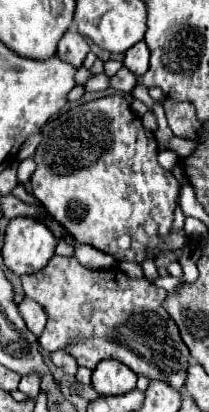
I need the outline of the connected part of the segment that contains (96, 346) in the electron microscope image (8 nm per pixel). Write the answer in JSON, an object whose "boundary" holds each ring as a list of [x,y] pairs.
{"boundary":[[[56,255],[44,271],[38,271],[34,275],[22,275],[22,289],[26,297],[34,299],[48,315],[46,327],[40,335],[40,347],[46,351],[66,351],[72,355],[78,365],[84,365],[88,369],[94,369],[96,363],[102,359],[118,359],[126,363],[132,371],[146,375],[148,379],[162,379],[170,383],[174,389],[182,389],[182,383],[186,379],[186,367],[190,365],[190,353],[184,341],[180,339],[176,323],[170,319],[166,309],[162,307],[162,299],[166,299],[166,291],[154,287],[148,279],[130,279],[124,271],[118,267],[112,269],[86,269],[82,267],[76,257],[60,257]]]}

